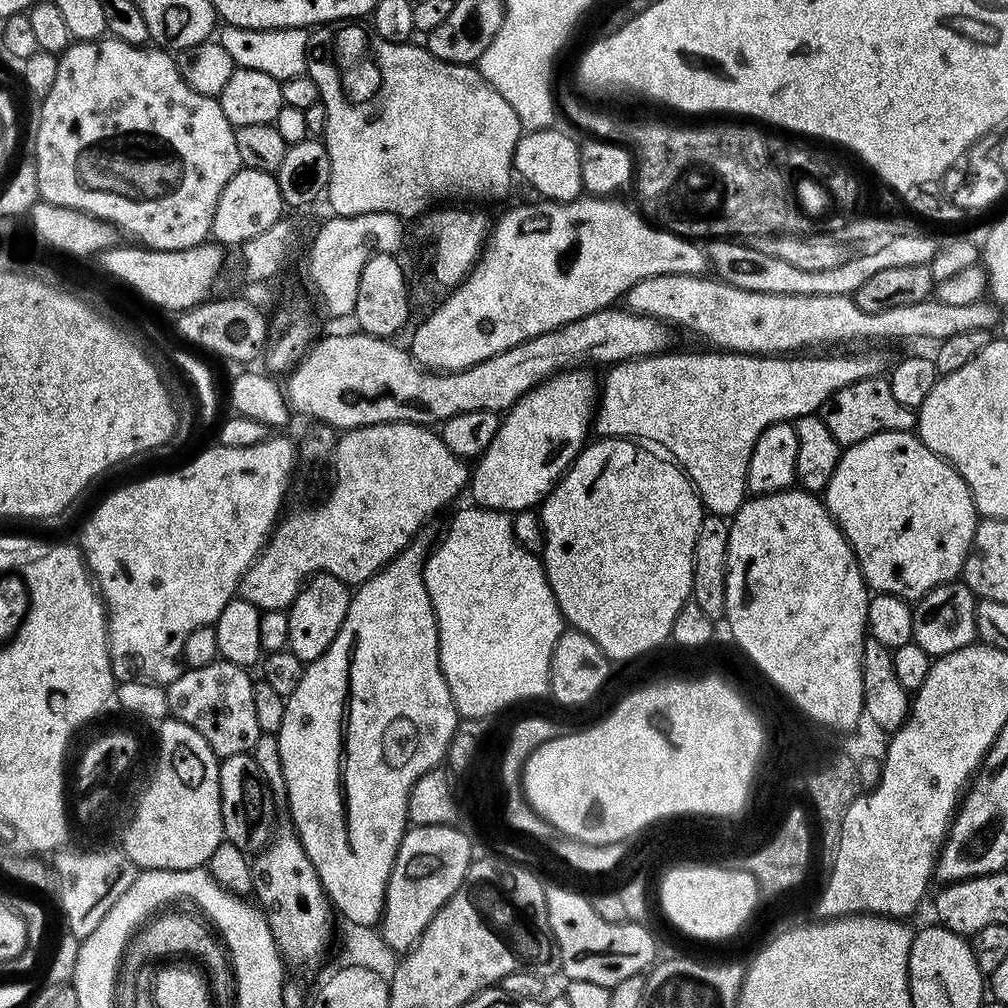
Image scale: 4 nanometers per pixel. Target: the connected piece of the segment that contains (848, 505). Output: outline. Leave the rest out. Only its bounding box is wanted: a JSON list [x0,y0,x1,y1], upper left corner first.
[822,432,978,602]

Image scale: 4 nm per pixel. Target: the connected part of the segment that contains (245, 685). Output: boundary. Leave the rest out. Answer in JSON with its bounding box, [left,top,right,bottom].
[166,658,262,758]

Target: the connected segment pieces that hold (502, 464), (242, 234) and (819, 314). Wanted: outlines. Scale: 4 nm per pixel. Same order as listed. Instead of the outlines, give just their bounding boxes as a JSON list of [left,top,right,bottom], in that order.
[[470,371,598,514],[211,167,286,246],[626,275,1002,354]]

